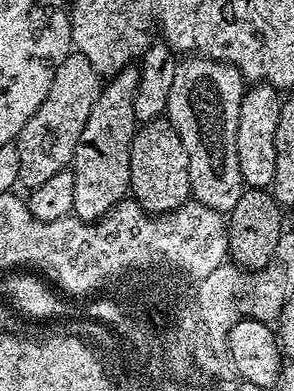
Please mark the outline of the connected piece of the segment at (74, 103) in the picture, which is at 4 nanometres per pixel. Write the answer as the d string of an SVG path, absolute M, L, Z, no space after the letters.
M72 53L60 61L60 69L56 69L56 77L52 77L48 97L44 97L40 109L28 117L16 140L20 153L18 182L23 188L33 189L44 185L44 181L49 181L53 175L73 164L76 141L80 141L80 133L84 133L88 113L92 113L92 105L96 105L96 97L100 97L103 86L103 76L92 69L88 57Z

